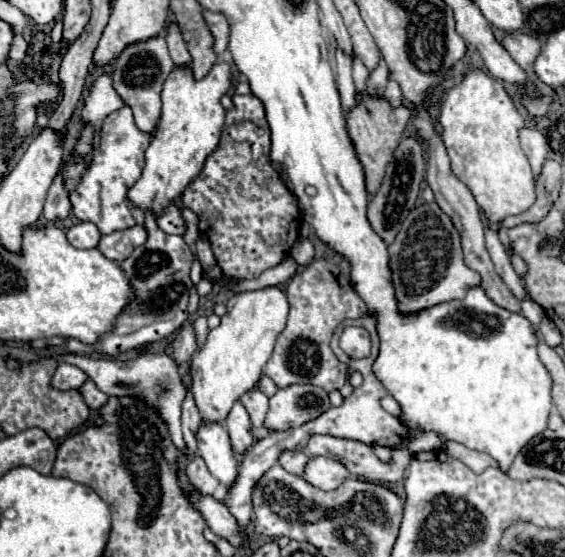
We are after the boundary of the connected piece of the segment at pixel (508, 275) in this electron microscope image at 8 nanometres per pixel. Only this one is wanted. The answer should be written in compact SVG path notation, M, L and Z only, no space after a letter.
M486 226L484 238L486 238L486 250L488 250L488 254L490 254L492 262L494 262L496 272L502 276L502 280L504 280L506 286L514 292L514 296L516 296L518 300L522 300L522 296L526 296L524 284L522 284L522 280L518 280L518 276L516 276L516 272L514 272L514 268L512 268L512 264L510 264L510 256L508 256L508 252L506 252L504 244L502 244L500 238L498 238L498 232L496 232L494 228Z

